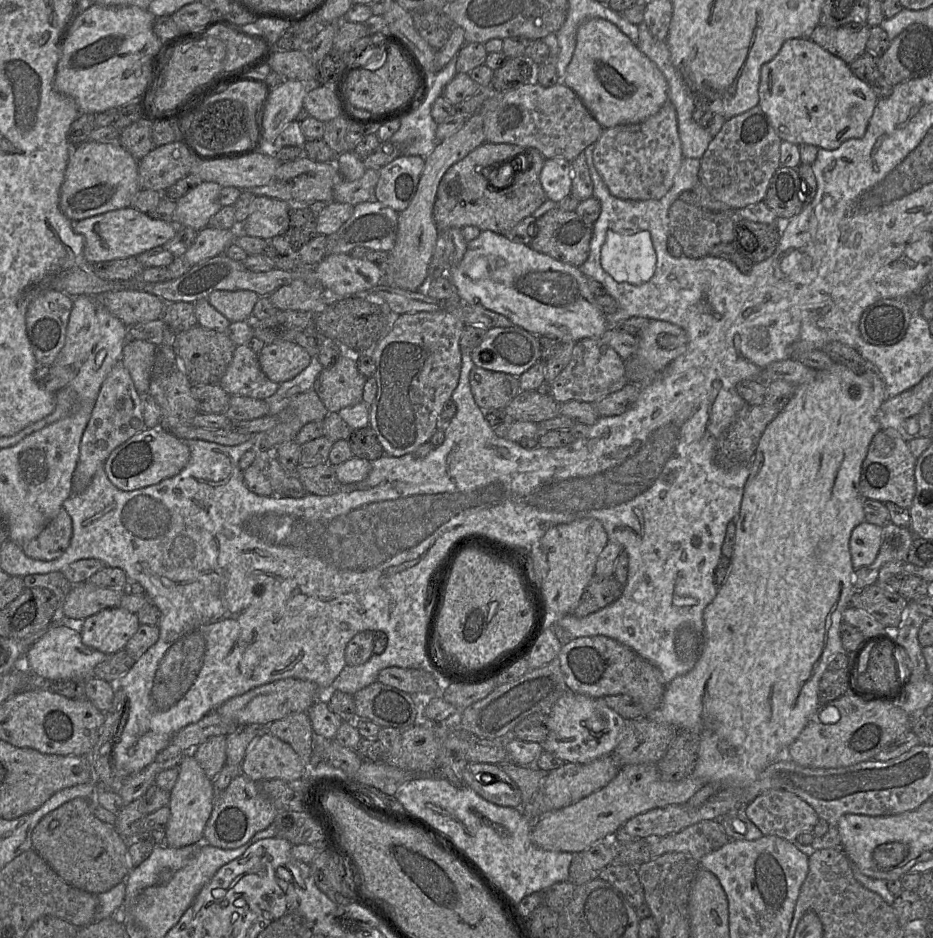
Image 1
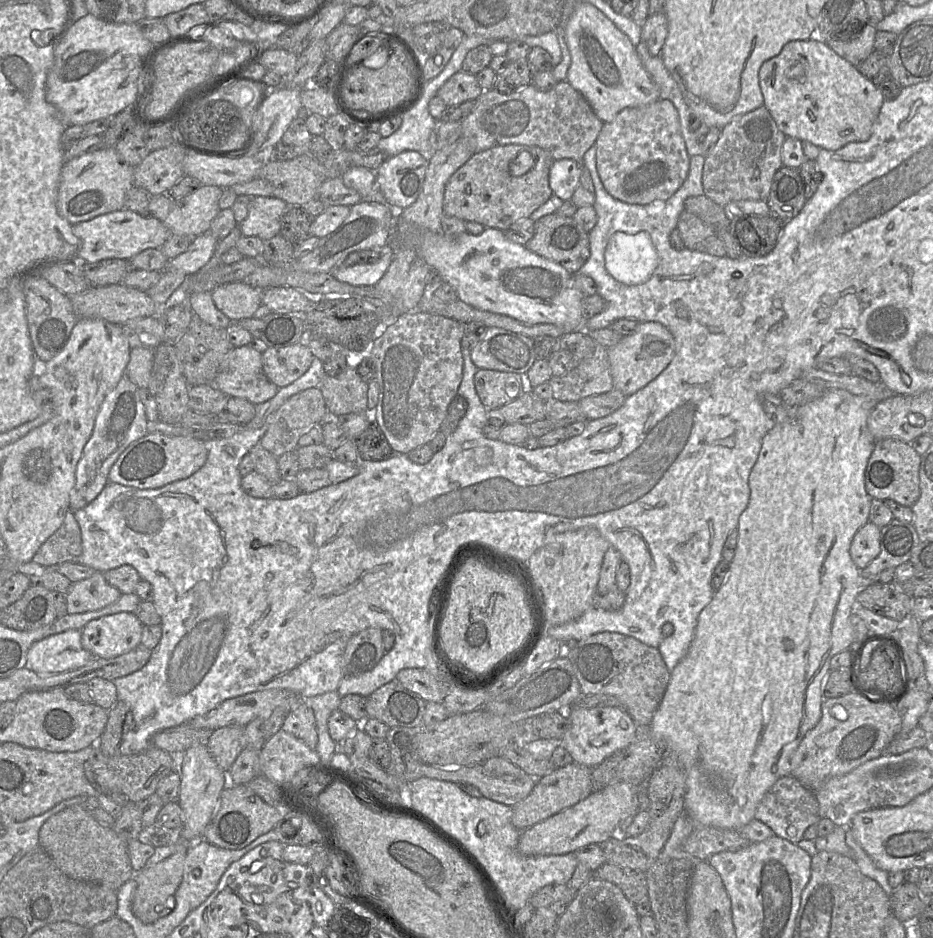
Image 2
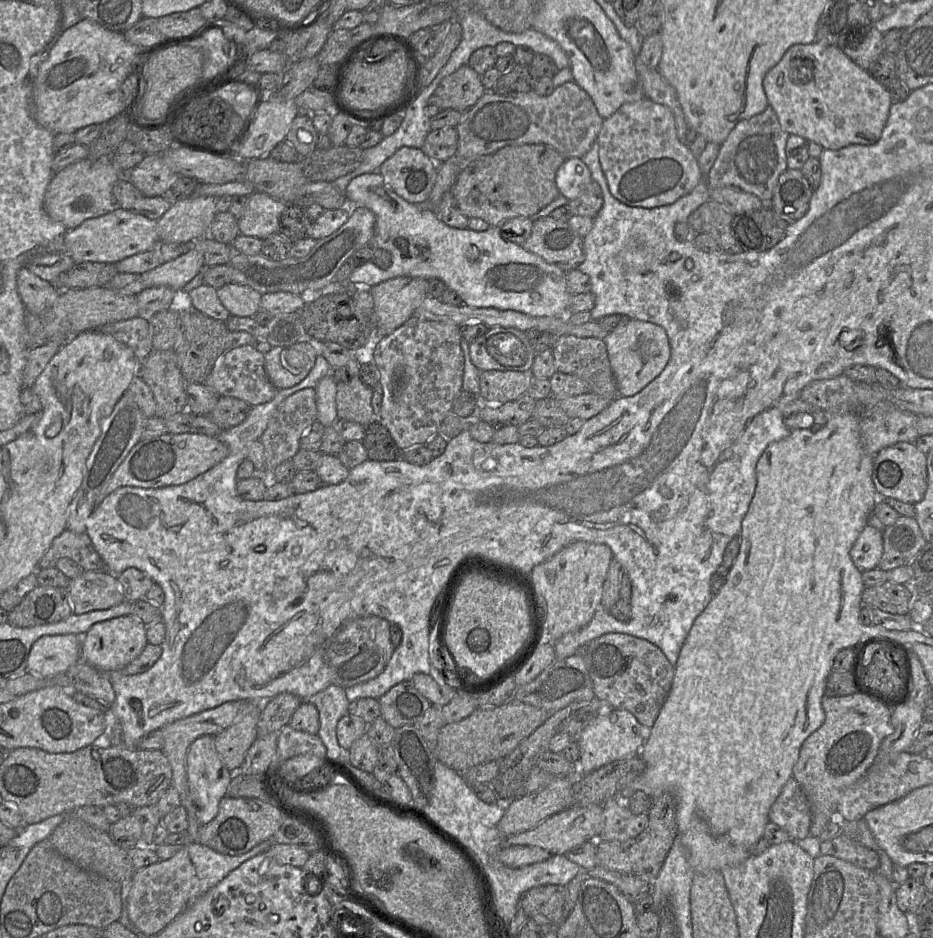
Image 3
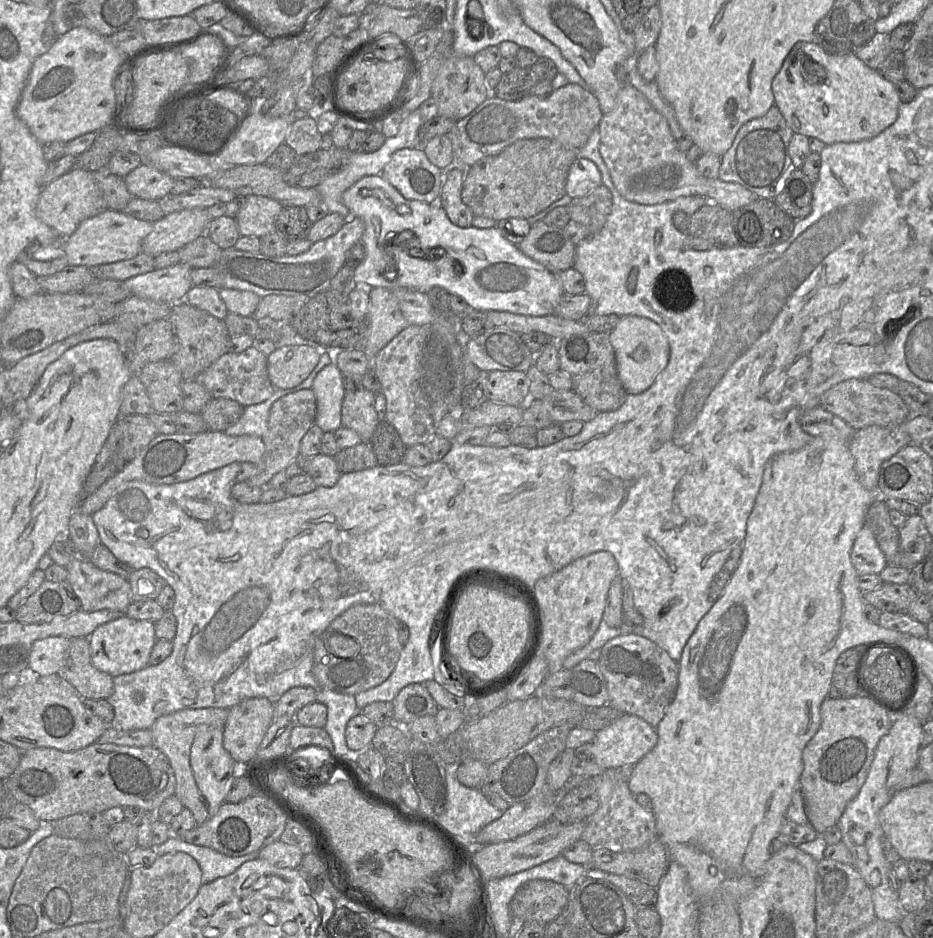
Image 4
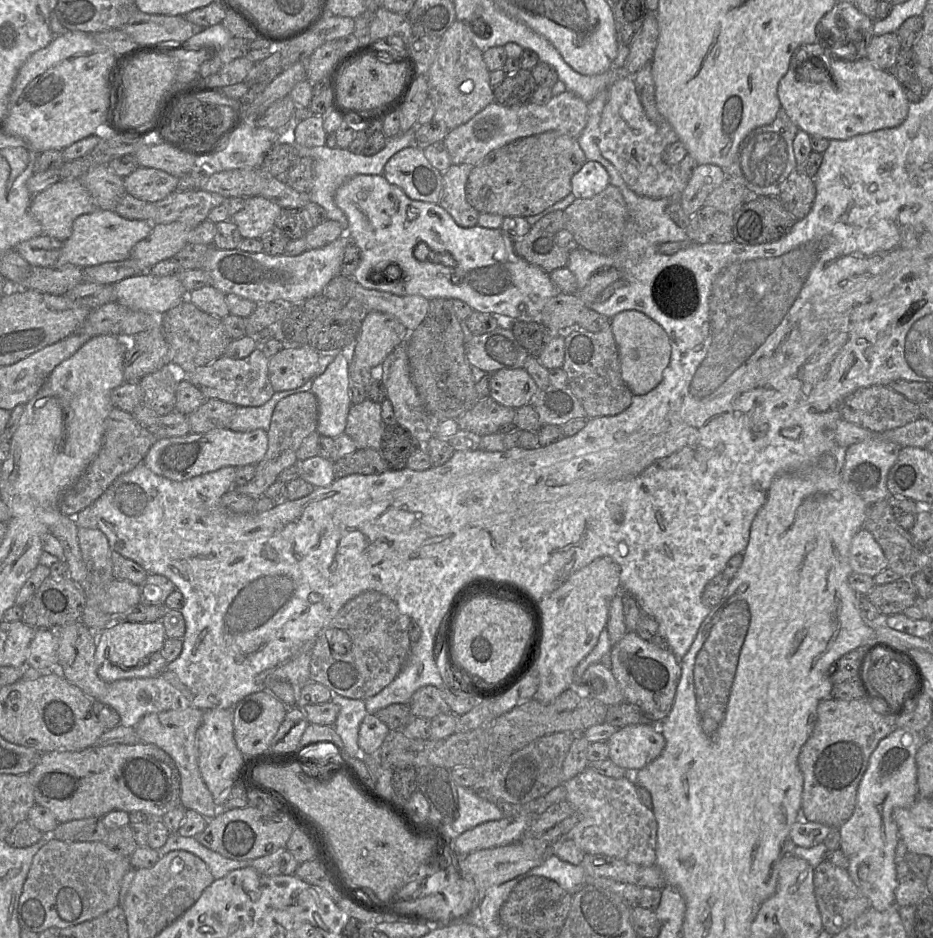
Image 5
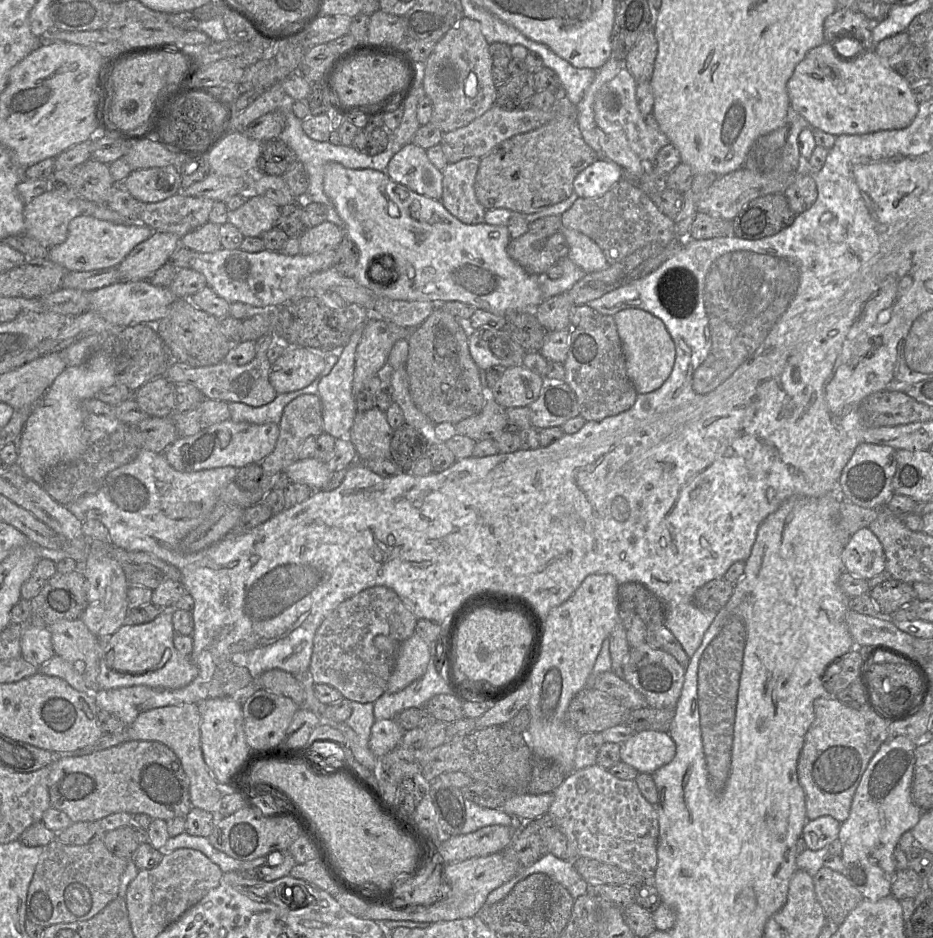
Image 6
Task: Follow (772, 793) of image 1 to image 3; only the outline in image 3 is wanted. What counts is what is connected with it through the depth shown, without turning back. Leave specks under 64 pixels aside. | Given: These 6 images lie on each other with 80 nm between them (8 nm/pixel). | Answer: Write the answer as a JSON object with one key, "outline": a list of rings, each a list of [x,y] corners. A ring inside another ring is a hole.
{"outline":[[[791,777],[769,810],[769,821],[799,841],[809,835],[812,813],[807,796]]]}

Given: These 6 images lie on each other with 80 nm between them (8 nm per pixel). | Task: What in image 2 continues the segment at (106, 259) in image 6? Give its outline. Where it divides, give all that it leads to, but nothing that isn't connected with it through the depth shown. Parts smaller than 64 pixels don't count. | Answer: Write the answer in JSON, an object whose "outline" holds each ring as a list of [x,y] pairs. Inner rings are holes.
{"outline":[[[126,208],[73,224],[72,232],[80,240],[76,257],[79,263],[94,263],[106,259],[131,260],[146,249],[161,248],[171,235],[163,221],[145,217]]]}

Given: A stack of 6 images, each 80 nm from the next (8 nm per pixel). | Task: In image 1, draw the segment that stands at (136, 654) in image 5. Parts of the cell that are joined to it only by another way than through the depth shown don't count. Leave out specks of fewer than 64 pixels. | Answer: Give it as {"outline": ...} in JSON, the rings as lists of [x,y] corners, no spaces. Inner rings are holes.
{"outline":[[[109,608],[78,622],[81,640],[108,656],[125,650],[140,623],[137,615],[123,608]]]}

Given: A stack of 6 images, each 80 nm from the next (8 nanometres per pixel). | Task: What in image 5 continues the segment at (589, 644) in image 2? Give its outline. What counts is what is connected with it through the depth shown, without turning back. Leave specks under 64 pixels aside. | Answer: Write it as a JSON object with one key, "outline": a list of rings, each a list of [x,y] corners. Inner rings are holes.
{"outline":[[[628,631],[614,644],[607,656],[607,666],[616,678],[625,702],[638,706],[653,724],[660,724],[671,711],[679,680],[680,659],[671,650],[642,639]]]}

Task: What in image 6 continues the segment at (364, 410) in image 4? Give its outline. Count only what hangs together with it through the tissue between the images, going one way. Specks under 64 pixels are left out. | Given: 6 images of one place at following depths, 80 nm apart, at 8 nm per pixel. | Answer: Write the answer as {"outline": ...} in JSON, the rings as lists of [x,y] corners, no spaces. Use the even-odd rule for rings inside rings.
{"outline":[[[378,407],[357,412],[348,434],[360,461],[389,459],[394,430]]]}

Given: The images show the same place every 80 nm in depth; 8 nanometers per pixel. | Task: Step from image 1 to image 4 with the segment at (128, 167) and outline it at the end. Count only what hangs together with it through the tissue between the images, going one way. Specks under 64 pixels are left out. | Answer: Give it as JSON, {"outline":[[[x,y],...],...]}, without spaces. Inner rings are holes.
{"outline":[[[73,167],[51,183],[43,186],[36,205],[36,215],[60,238],[67,238],[74,233],[83,220],[95,216],[105,209],[106,204],[96,181],[96,174]]]}

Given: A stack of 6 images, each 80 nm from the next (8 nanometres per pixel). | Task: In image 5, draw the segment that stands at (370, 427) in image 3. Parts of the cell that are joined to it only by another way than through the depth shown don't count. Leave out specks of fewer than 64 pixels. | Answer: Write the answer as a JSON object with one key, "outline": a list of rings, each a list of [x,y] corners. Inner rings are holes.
{"outline":[[[398,424],[385,427],[379,453],[387,462],[390,470],[406,468],[409,457],[419,448],[418,442]]]}

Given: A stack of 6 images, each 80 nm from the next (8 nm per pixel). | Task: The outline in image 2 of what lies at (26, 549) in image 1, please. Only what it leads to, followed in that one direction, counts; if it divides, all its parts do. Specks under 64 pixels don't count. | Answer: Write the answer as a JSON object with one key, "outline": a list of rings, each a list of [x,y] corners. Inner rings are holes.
{"outline":[[[68,511],[62,525],[41,545],[32,562],[57,567],[63,562],[76,562],[81,553],[81,530],[73,512]]]}

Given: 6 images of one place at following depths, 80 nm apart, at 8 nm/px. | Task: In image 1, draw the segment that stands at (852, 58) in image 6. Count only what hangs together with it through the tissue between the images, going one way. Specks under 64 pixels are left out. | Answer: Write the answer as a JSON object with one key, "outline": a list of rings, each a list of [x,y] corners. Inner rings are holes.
{"outline":[[[793,38],[786,40],[776,56],[769,62],[762,65],[760,70],[760,81],[758,88],[759,103],[758,106],[767,115],[776,134],[782,141],[787,141],[793,144],[809,144],[825,150],[835,150],[847,140],[862,138],[867,130],[869,121],[878,102],[878,97],[875,95],[870,85],[857,78],[846,64],[839,57],[821,48],[808,38]]]}

